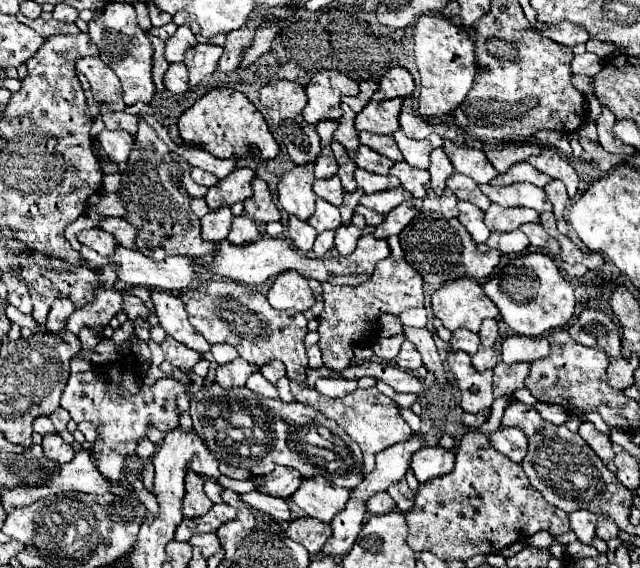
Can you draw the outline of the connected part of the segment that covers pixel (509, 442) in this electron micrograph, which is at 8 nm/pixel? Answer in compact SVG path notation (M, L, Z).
M504 428L504 430L496 430L490 434L490 442L494 444L494 448L508 456L510 460L514 460L516 464L522 462L522 458L526 456L526 448L528 448L528 440L526 434L522 434L518 428Z

